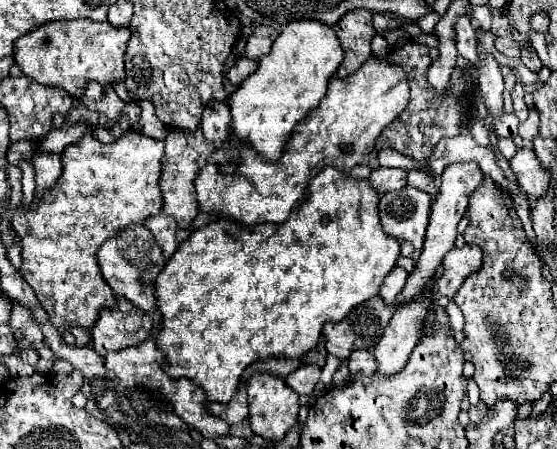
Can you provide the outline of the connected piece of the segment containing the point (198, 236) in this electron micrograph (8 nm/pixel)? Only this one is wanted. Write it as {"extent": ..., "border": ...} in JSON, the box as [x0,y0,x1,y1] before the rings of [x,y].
{"extent":[155,167,399,403],"border":[[[325,167],[315,179],[311,179],[311,187],[307,187],[307,197],[299,203],[297,209],[293,209],[293,215],[283,223],[261,223],[255,227],[241,227],[237,223],[219,219],[215,223],[209,223],[205,227],[195,229],[171,255],[171,261],[167,259],[165,269],[159,273],[159,279],[155,281],[155,311],[161,315],[161,331],[155,335],[155,345],[161,347],[161,353],[165,355],[163,371],[175,381],[181,377],[191,379],[195,385],[199,385],[209,397],[209,401],[229,403],[239,387],[239,379],[243,371],[261,359],[269,357],[287,357],[287,359],[299,359],[303,353],[313,349],[321,337],[323,323],[327,321],[341,321],[353,307],[361,305],[363,301],[375,297],[379,293],[379,287],[387,273],[395,267],[395,261],[399,257],[399,241],[385,235],[381,229],[379,213],[377,213],[377,201],[379,193],[371,189],[369,181],[357,181],[351,179],[347,173],[337,171],[333,167]]]}

